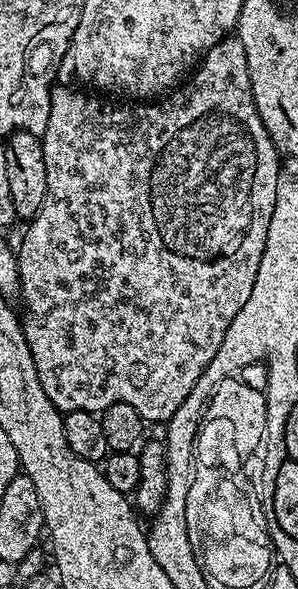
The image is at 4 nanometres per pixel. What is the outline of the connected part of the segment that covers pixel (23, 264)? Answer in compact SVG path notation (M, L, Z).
M235 35L224 37L214 47L210 47L210 51L204 56L204 60L200 62L195 72L183 84L171 90L167 95L161 96L151 103L115 105L112 101L115 100L105 99L100 95L93 95L91 92L81 91L76 87L69 87L59 83L52 86L50 119L46 123L46 131L42 135L44 158L46 159L46 199L42 203L40 210L36 212L35 217L27 222L28 230L24 233L24 242L18 245L18 256L16 259L18 271L20 272L19 300L21 302L24 301L22 324L26 335L26 343L30 347L30 355L34 355L34 367L38 371L38 379L42 383L42 391L46 391L46 399L50 399L50 403L54 403L54 407L59 409L61 413L86 411L87 413L99 415L104 412L106 407L110 407L114 403L130 403L136 408L138 415L144 418L145 422L160 421L160 423L167 423L174 415L174 411L178 411L178 407L182 407L186 395L190 395L194 383L198 383L202 371L210 363L210 359L214 359L218 347L222 347L222 339L226 339L226 327L230 327L234 315L238 315L238 311L242 311L242 303L246 303L246 299L250 299L250 291L254 291L254 279L258 279L258 263L262 259L262 251L266 247L266 231L270 231L270 219L274 215L276 192L282 180L282 174L280 174L282 157L258 115L258 107L254 103L254 95L250 87L250 67L246 65L246 50L242 48L240 38Z

